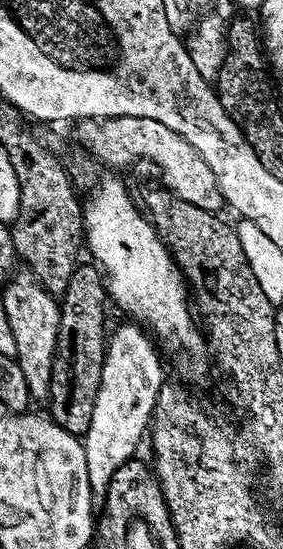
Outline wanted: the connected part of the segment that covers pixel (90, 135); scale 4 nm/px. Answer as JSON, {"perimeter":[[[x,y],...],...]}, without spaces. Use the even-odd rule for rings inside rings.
{"perimeter":[[[108,117],[107,119],[79,119],[76,127],[78,127],[78,139],[82,142],[83,149],[88,154],[95,155],[104,166],[111,167],[114,170],[111,172],[122,173],[118,171],[126,171],[137,163],[147,163],[148,166],[158,170],[158,175],[162,178],[159,179],[161,186],[171,191],[176,197],[180,197],[180,201],[188,201],[205,211],[218,213],[223,210],[224,200],[220,193],[220,185],[212,169],[208,169],[200,153],[196,153],[196,149],[192,149],[192,145],[188,145],[184,137],[180,137],[180,133],[172,133],[168,125],[160,121],[152,121],[152,117]]]}

